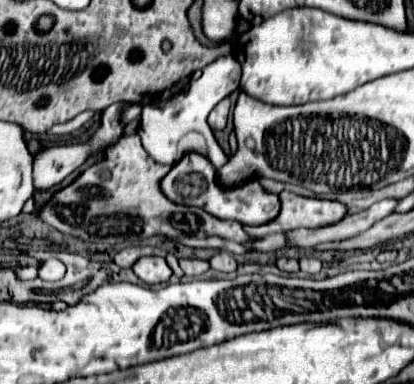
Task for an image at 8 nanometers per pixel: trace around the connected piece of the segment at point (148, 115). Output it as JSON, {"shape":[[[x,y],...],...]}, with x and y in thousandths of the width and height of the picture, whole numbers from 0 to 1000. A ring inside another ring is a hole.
{"shape":[[[529,148],[490,180],[486,201],[466,216],[457,216],[437,242],[428,242],[418,258],[365,268],[345,279],[341,294],[341,336],[331,336],[341,372],[350,383],[350,393],[365,404],[365,414],[374,414],[389,430],[408,430],[418,435],[423,424],[437,419],[442,404],[452,398],[481,398],[490,409],[500,409],[514,435],[539,435],[548,424],[548,404],[539,398],[539,388],[529,383],[529,372],[514,357],[514,341],[500,320],[500,305],[510,294],[510,284],[553,242],[563,242],[577,227],[577,206],[582,206],[582,169],[568,148]]]}

